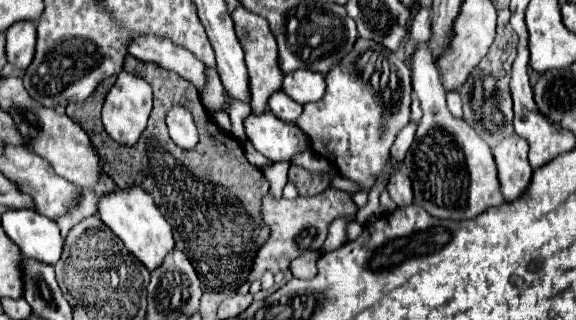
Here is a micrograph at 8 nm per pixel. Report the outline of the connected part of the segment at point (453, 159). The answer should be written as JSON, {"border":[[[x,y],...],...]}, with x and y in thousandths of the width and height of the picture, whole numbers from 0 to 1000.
{"border":[[[745,131],[724,138],[710,206],[714,206],[714,263],[717,263],[720,294],[727,300],[731,344],[734,344],[734,369],[720,413],[720,438],[710,463],[703,513],[700,513],[700,538],[714,556],[714,575],[717,575],[720,631],[731,638],[755,681],[780,681],[780,688],[828,681],[845,650],[856,650],[856,644],[866,644],[870,631],[877,631],[870,588],[866,588],[863,519],[859,519],[852,463],[828,425],[828,413],[821,413],[821,400],[814,400],[814,388],[783,363],[776,319],[773,319],[773,281],[766,275],[762,219],[759,219],[748,156],[745,156]]]}

